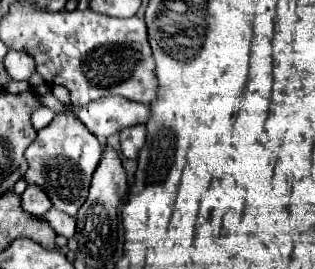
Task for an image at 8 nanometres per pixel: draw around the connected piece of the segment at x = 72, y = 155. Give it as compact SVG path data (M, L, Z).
M58 114L46 128L38 130L36 140L26 148L26 160L28 172L24 178L28 184L38 184L46 190L54 208L76 216L78 208L86 202L92 174L102 160L102 144L76 116Z

